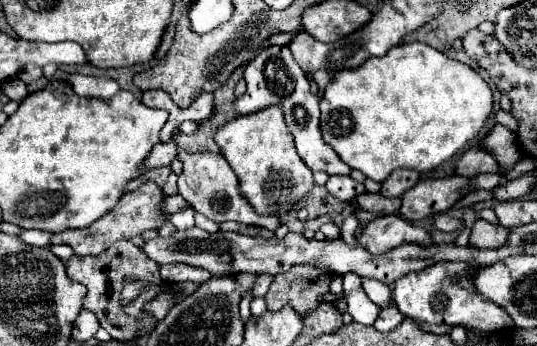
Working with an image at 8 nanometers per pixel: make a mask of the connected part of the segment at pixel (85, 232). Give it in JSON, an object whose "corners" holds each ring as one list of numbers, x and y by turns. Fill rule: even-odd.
{"corners":[[148,180,134,192,124,194,120,198,120,202,116,204,116,208,112,208,112,212,108,212,108,216,96,220,96,224,92,224,88,228,64,230,60,234,54,234,52,244,68,244,70,248,74,248,74,254,78,254,78,256,102,254,118,240,132,240,136,236,142,236,146,230,158,230,160,226,164,226,170,216,162,210,162,204,164,204,162,188,156,182]]}

